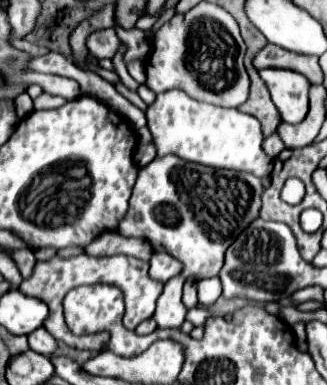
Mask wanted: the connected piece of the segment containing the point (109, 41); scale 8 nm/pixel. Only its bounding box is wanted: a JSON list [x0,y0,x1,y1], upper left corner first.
[88,28,120,60]

